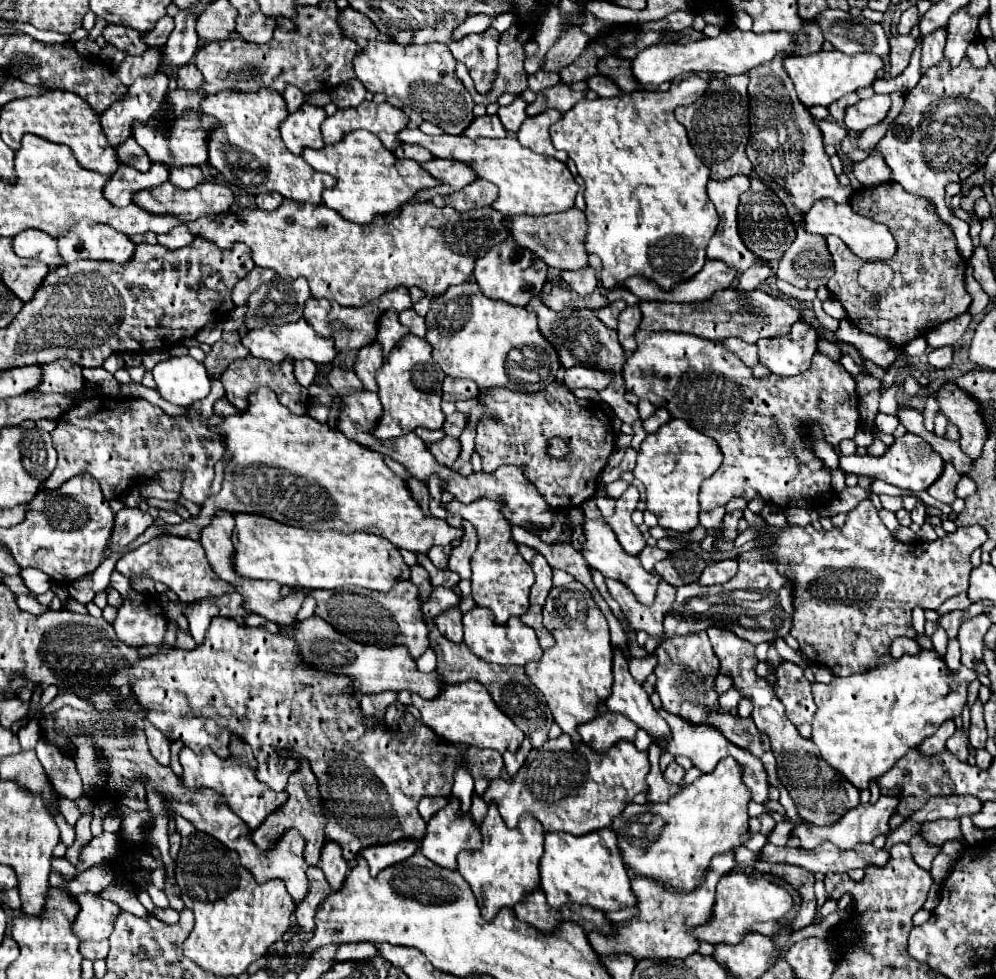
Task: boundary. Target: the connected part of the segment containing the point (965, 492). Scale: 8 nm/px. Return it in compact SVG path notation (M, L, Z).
M962 475L962 479L958 481L958 487L956 487L956 495L962 497L962 499L966 499L966 497L972 495L974 491L976 491L976 483L974 483L970 477Z

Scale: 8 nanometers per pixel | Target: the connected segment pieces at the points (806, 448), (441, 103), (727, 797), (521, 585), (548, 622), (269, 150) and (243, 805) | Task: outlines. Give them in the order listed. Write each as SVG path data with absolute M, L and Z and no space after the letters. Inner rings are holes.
M638 331L636 341L638 351L626 359L622 369L626 389L634 391L640 399L648 399L656 407L664 407L674 419L682 419L696 431L712 437L724 453L724 461L718 471L700 487L702 511L726 505L732 497L744 497L746 501L760 497L770 505L804 509L824 507L832 499L830 469L814 455L810 427L820 423L824 439L834 449L838 449L840 441L854 439L856 431L860 429L860 397L856 393L852 375L842 365L830 361L822 353L816 353L810 369L804 375L780 377L768 373L764 377L754 377L752 369L746 367L738 355L728 351L722 343L706 343L706 339L694 339L694 335L678 335L670 331Z
M370 41L368 47L354 57L354 71L370 93L380 93L382 87L386 97L396 97L402 103L408 101L424 121L444 123L444 131L448 129L448 133L450 129L452 133L462 133L474 121L474 101L456 77L456 59L444 43L398 45L394 41ZM450 123L456 123L456 131Z
M726 757L722 759L712 773L700 775L690 787L684 787L676 797L668 799L666 803L644 803L636 805L630 803L624 813L614 819L612 829L618 835L618 843L622 849L624 863L636 873L650 879L656 879L664 885L674 887L676 891L694 891L704 879L708 863L714 855L732 851L748 841L748 803L750 791L742 783L742 767L736 759Z
M478 499L478 503L458 503L452 501L444 505L450 513L458 513L468 519L480 537L478 551L472 555L472 597L478 607L488 607L496 615L496 623L506 623L510 617L520 617L528 611L530 587L534 583L534 573L518 553L518 545L512 539L512 525L502 515L502 503L494 499Z
M570 583L564 587L552 587L548 593L546 605L544 605L544 625L554 635L556 645L552 649L546 649L542 659L538 663L528 663L526 673L530 681L544 693L548 707L552 709L554 721L560 725L560 729L570 735L574 743L580 743L580 735L576 731L578 725L594 719L598 715L598 703L604 703L610 697L612 691L612 643L610 643L610 631L604 615L600 613L598 605L594 603L590 591L580 583Z
M260 89L258 93L220 93L218 105L202 105L206 115L220 121L216 133L210 135L208 163L216 167L222 177L238 187L250 189L250 195L276 191L296 203L322 205L322 191L334 187L332 175L314 171L302 157L292 155L278 135L280 119L286 119L286 101L274 89Z
M242 741L230 743L230 753L232 753L230 759L220 759L214 751L204 751L196 755L190 749L182 749L180 753L180 763L184 769L182 783L188 789L214 789L216 793L220 793L222 801L248 825L250 831L254 831L272 811L276 811L288 799L288 795L286 791L276 793L256 779L256 775L252 773L256 761L246 743Z

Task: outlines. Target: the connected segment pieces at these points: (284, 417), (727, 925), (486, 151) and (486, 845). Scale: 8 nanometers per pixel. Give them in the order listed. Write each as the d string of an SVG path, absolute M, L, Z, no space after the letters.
M258 387L250 395L248 411L226 417L220 429L226 433L226 447L234 453L234 459L224 471L224 491L206 499L200 517L192 519L192 523L150 527L128 547L105 559L94 573L70 583L68 591L72 598L84 605L91 602L98 592L109 586L116 562L123 554L162 533L199 540L202 525L210 523L216 509L258 513L284 525L312 531L370 531L388 539L396 549L412 553L426 553L432 545L450 545L464 535L464 529L450 527L444 519L424 515L422 507L408 491L406 481L390 471L382 455L360 447L310 415L294 415L268 387Z
M730 873L720 877L716 885L714 915L710 923L694 927L698 941L706 943L738 943L744 933L752 931L752 925L758 921L780 921L792 909L792 897L780 885L770 883L766 877L748 877L744 873Z
M404 129L400 135L402 143L418 143L426 147L434 157L456 159L472 165L478 177L492 181L498 185L500 195L494 201L494 209L504 217L516 215L548 215L560 213L574 205L574 197L578 193L578 183L574 181L570 169L548 155L538 155L528 147L522 147L518 139L466 139L466 135L424 135L420 129Z
M494 803L488 805L488 813L480 823L482 847L478 851L462 851L458 855L458 871L472 887L476 899L480 901L480 911L486 921L494 919L502 907L514 907L524 893L538 889L540 871L538 863L542 857L544 829L532 815L522 815L518 827L510 829Z

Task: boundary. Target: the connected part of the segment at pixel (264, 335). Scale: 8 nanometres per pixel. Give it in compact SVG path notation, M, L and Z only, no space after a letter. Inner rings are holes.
M298 319L296 323L278 325L278 327L264 327L264 329L248 331L248 335L242 339L242 343L254 357L268 359L274 363L282 363L286 357L292 357L292 359L312 359L314 363L328 365L338 355L334 343L330 343L330 339L322 339L304 319Z

